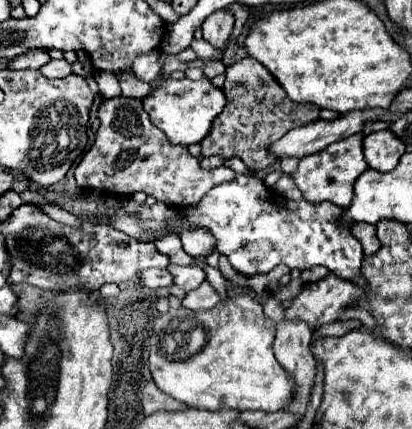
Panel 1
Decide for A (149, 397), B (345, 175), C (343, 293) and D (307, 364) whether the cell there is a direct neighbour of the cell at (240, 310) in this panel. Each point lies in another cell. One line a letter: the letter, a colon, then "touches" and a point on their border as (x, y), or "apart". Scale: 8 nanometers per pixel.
A: touches (169, 394)
B: apart
C: apart
D: touches (275, 356)

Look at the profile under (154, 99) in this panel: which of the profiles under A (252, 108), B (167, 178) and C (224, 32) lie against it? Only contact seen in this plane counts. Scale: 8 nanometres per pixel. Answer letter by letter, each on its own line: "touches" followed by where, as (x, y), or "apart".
A: touches (217, 116)
B: touches (158, 127)
C: apart

